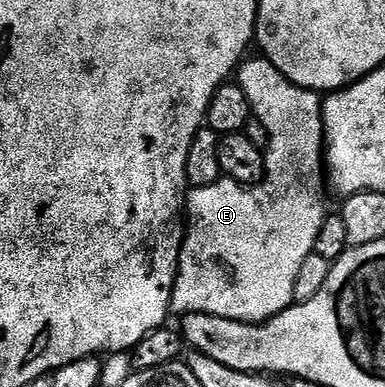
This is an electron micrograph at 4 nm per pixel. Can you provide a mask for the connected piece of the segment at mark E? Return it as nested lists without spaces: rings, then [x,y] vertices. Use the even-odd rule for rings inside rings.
[[[267,58],[260,60],[245,59],[238,69],[238,83],[246,98],[252,103],[255,119],[268,131],[268,143],[264,153],[264,180],[255,186],[245,186],[227,178],[215,180],[210,186],[192,188],[186,196],[186,231],[184,245],[180,248],[180,269],[176,271],[176,285],[172,291],[172,308],[180,314],[201,312],[211,316],[221,316],[231,320],[241,320],[243,324],[258,324],[284,312],[294,300],[294,282],[298,278],[298,270],[302,270],[302,262],[316,251],[318,230],[322,230],[322,222],[326,215],[324,209],[324,188],[326,192],[326,153],[324,151],[324,110],[322,96],[310,88],[299,88],[275,68]]]

